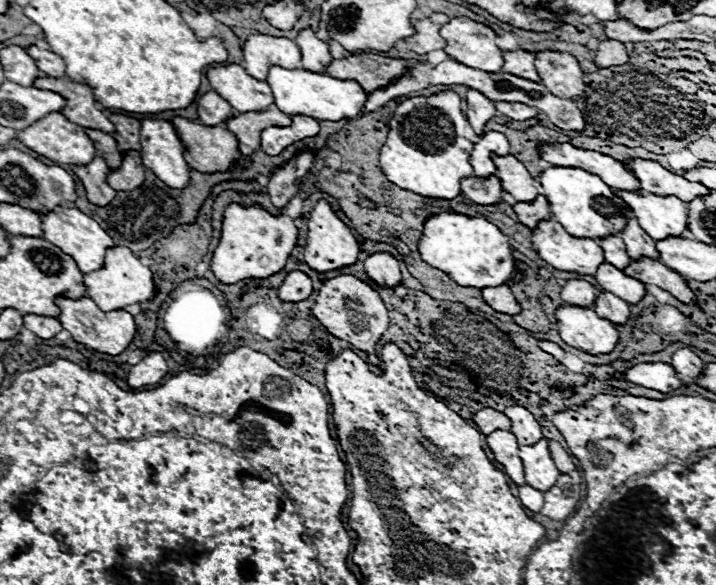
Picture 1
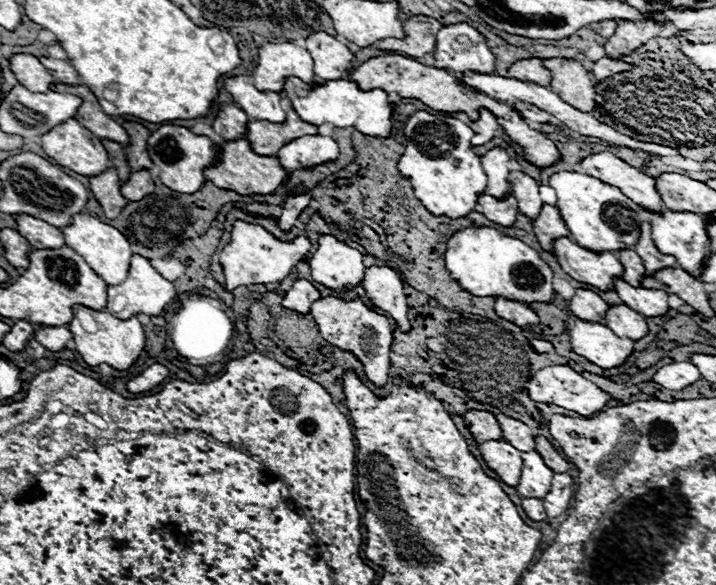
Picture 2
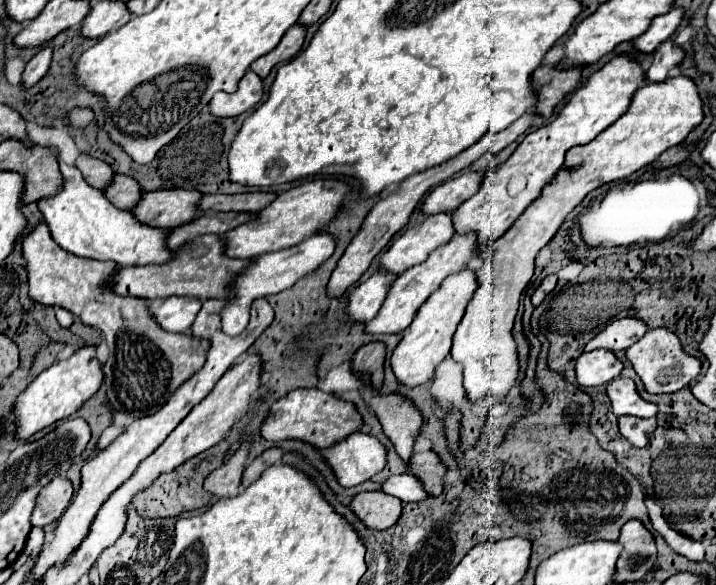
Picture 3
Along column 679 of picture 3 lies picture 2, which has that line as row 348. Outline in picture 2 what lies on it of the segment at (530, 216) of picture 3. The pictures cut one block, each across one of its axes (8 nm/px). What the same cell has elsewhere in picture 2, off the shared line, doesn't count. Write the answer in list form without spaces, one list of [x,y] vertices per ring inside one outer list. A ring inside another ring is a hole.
[[[78,306],[82,308],[84,312],[88,312],[96,324],[98,324],[98,330],[94,334],[86,332],[80,322],[74,318],[68,326],[68,330],[72,332],[74,336],[74,342],[76,342],[76,350],[80,352],[80,356],[90,364],[90,366],[100,366],[100,364],[108,364],[116,370],[128,370],[134,366],[134,362],[138,360],[138,356],[142,354],[144,350],[144,344],[146,344],[146,334],[144,334],[144,328],[142,324],[138,322],[138,318],[130,318],[130,320],[118,320],[114,318],[112,314],[108,312],[94,312],[90,308],[84,308],[84,306]]]

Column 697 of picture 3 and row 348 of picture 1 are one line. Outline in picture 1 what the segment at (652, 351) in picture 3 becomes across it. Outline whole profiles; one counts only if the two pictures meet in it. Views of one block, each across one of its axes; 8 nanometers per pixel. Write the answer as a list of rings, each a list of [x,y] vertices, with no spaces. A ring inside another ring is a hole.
[[[344,274],[344,276],[338,276],[338,278],[326,280],[324,286],[320,288],[318,296],[316,296],[316,304],[312,306],[312,314],[320,320],[320,324],[332,336],[354,344],[358,350],[368,354],[370,364],[378,366],[380,360],[376,356],[376,344],[378,344],[380,336],[388,330],[390,318],[388,318],[386,306],[382,304],[378,294],[368,284],[360,282],[352,274]]]

